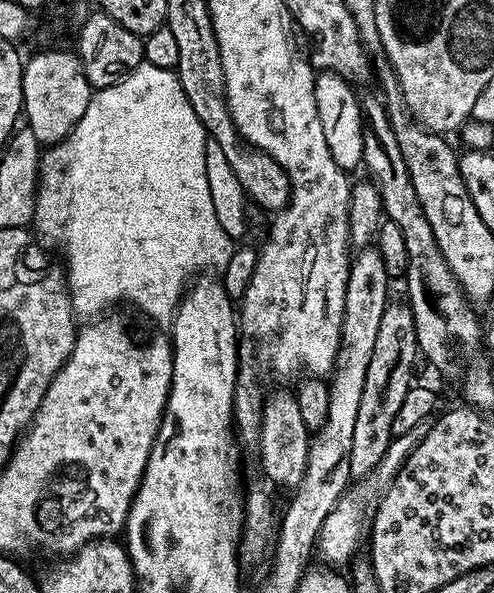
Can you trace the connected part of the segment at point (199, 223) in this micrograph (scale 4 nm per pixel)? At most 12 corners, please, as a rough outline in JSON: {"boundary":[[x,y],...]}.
{"boundary":[[175,72],[95,90],[31,224],[77,314],[230,263]]}

